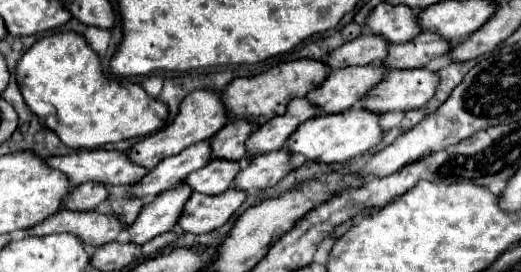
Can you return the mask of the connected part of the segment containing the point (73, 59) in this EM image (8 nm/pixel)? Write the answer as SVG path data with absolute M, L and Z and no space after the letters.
M76 32L40 38L16 64L16 82L26 106L68 148L100 148L110 142L148 136L166 124L168 108L150 98L140 84L118 82L102 74L98 54Z

